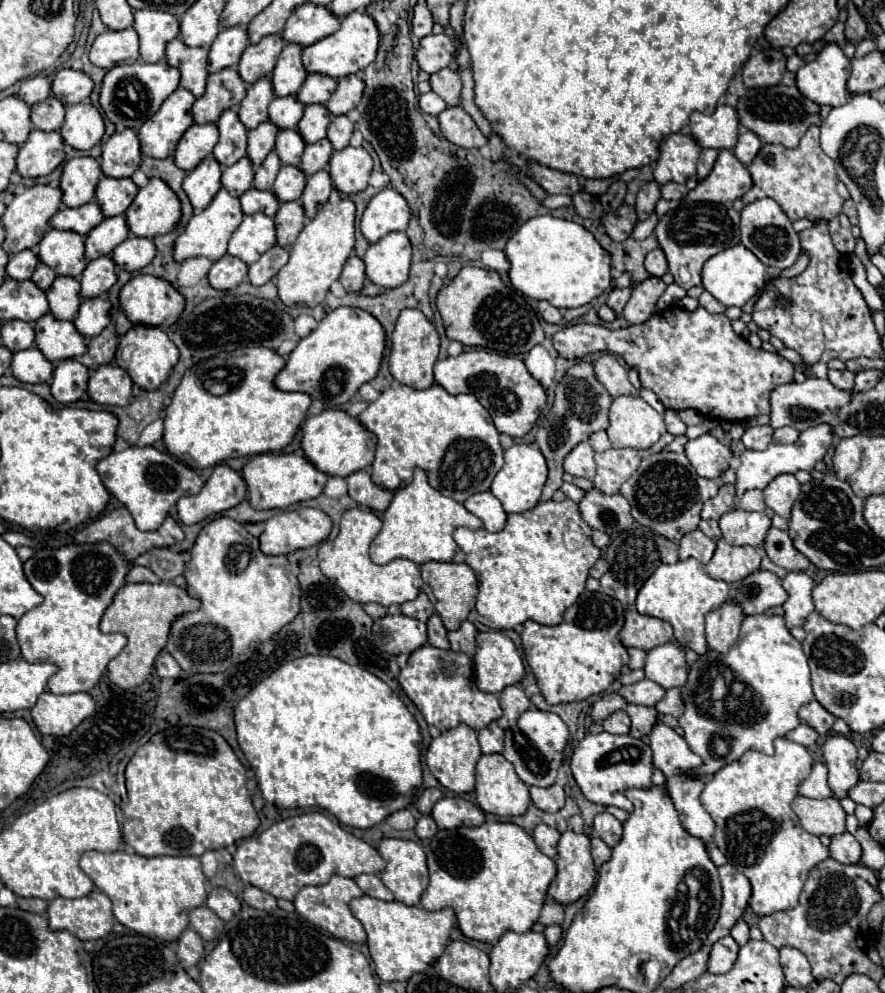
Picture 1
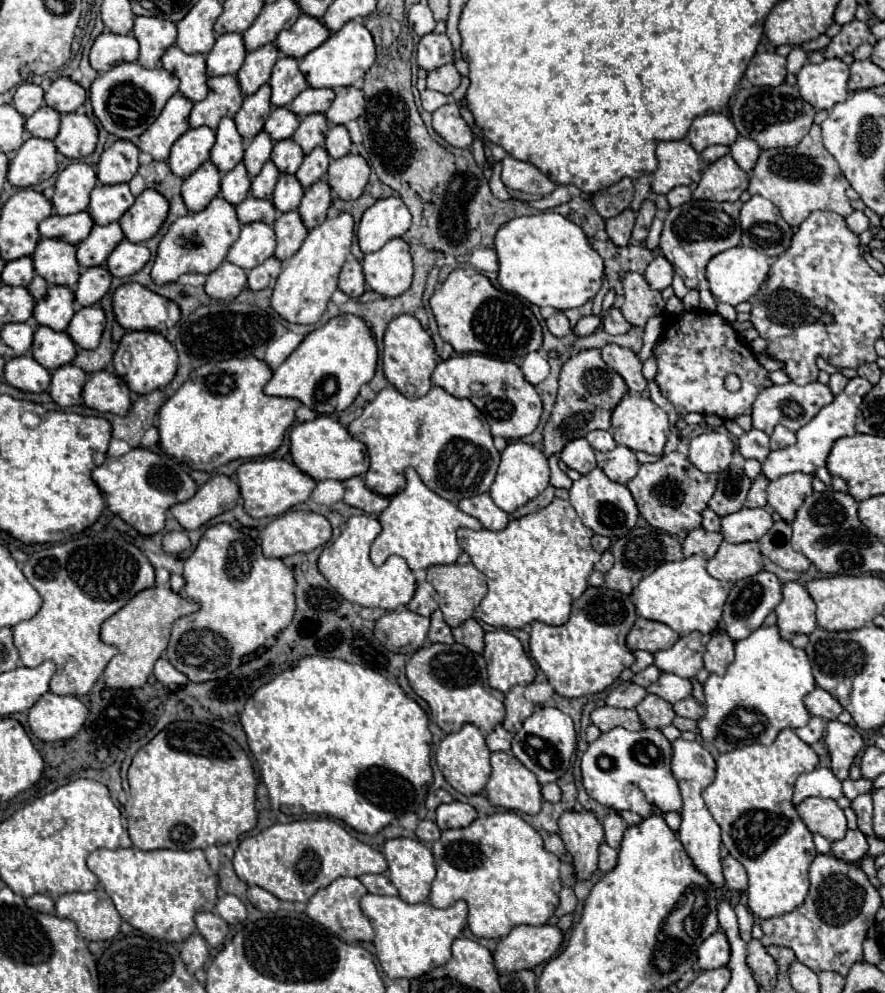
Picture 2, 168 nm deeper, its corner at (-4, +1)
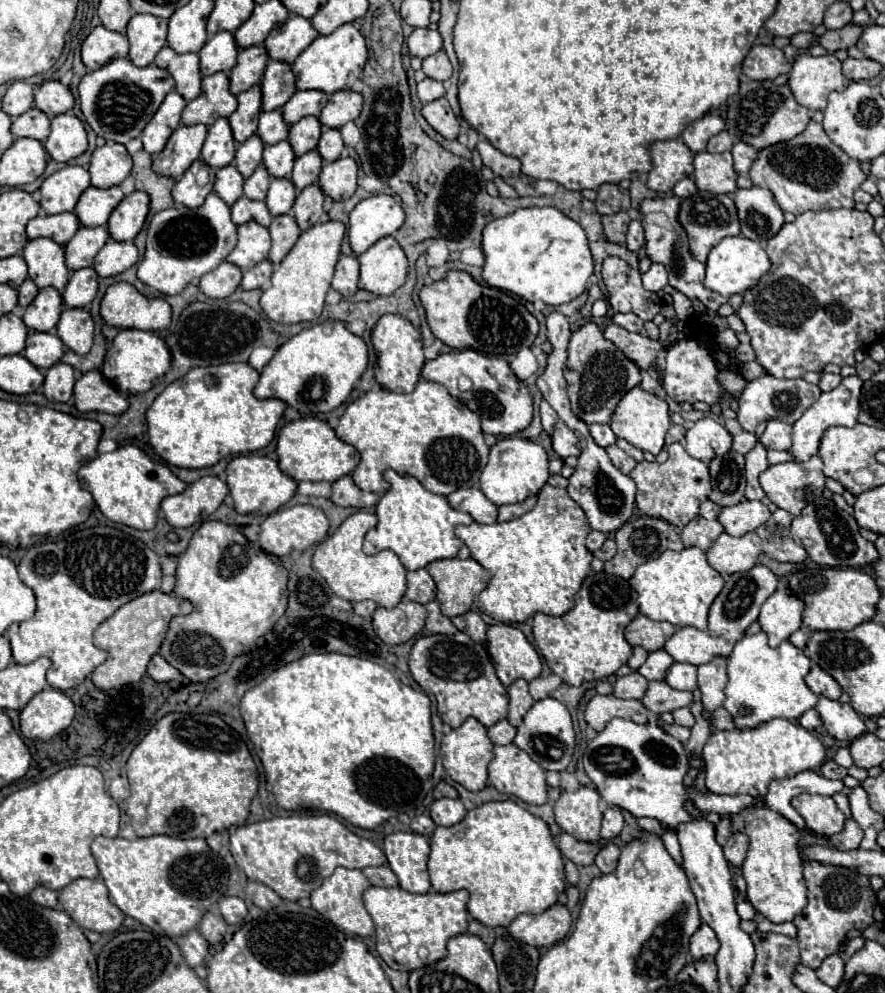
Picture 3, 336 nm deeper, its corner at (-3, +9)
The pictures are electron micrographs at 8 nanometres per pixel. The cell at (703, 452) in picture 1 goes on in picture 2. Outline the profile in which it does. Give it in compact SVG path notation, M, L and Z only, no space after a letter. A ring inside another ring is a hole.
M703 432L689 442L689 460L701 472L723 472L733 456L733 442L723 432Z

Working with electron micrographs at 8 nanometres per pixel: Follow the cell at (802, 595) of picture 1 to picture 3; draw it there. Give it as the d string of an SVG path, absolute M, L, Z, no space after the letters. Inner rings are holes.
M780 586L762 606L758 622L762 630L768 634L768 644L776 648L782 640L786 640L794 630L802 626L806 604L790 592L790 588Z

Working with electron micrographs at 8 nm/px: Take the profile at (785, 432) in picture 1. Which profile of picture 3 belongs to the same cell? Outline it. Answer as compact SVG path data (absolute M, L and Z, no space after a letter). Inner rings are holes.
M770 420L766 430L760 436L760 442L766 448L774 448L774 450L790 450L792 446L792 426L782 422L782 420Z

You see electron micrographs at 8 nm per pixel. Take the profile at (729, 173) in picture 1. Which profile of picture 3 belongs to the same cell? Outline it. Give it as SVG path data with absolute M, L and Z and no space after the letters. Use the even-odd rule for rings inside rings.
M698 152L694 158L694 182L698 190L714 192L714 194L734 194L738 172L732 164L732 154L710 154Z

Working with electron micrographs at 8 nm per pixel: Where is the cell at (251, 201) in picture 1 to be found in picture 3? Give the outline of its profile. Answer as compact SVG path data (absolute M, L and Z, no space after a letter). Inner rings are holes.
M242 196L232 206L232 222L240 226L240 224L246 224L250 220L254 220L254 222L258 222L258 224L268 228L270 222L272 222L272 214L266 208L266 202L250 200L250 198Z

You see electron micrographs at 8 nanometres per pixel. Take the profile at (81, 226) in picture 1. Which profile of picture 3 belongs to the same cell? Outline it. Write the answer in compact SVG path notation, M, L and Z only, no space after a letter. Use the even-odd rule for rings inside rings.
M62 212L62 214L38 214L36 218L32 218L26 226L26 234L30 240L46 236L52 238L54 242L58 242L60 246L66 246L68 240L74 236L74 232L78 232L80 224L78 224L78 216L76 212Z

